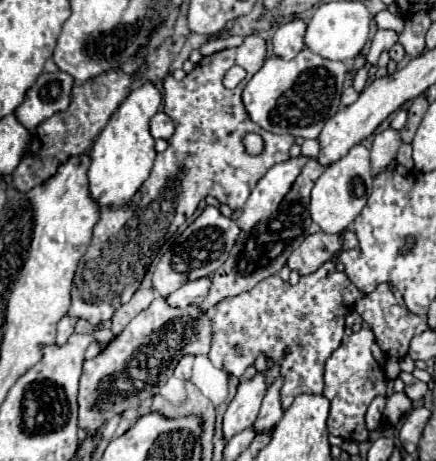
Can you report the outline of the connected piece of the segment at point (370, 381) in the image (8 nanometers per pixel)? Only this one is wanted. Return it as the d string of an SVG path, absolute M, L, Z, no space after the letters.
M363 327L361 331L353 333L351 337L345 337L343 343L331 353L331 357L325 363L325 389L323 395L329 399L329 419L327 429L331 435L343 439L343 441L367 441L369 431L365 427L365 411L377 395L387 393L387 377L379 363L371 355L371 345L375 341L375 335L369 327Z

